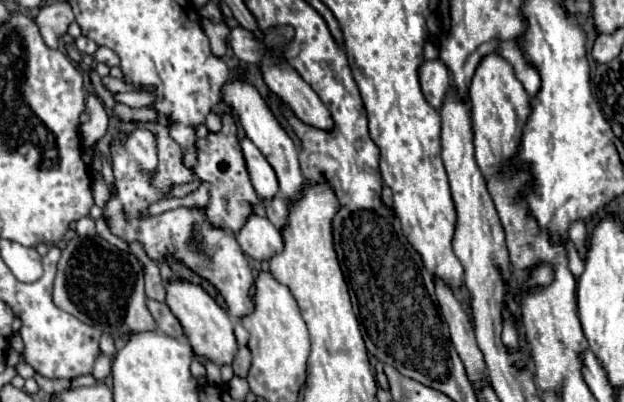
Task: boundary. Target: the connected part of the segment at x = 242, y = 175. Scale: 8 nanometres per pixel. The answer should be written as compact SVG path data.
M233 115L223 117L223 129L219 133L209 133L207 139L197 139L197 149L199 149L197 179L201 183L211 183L211 201L205 207L207 221L217 227L233 229L237 233L243 221L251 215L251 205L259 203L259 197L251 185L243 153L239 149L237 125Z

